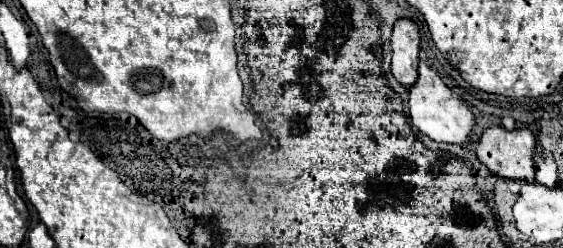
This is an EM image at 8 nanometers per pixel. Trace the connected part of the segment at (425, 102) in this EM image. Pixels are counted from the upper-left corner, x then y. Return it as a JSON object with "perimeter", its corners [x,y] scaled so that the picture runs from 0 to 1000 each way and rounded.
{"perimeter":[[[746,250],[742,290],[746,290],[742,331],[728,355],[725,403],[732,508],[739,508],[750,540],[764,548],[771,573],[796,573],[796,581],[831,573],[831,548],[838,540],[838,516],[845,500],[838,444],[817,395],[803,387],[803,363],[785,331],[785,315],[767,274],[760,274],[760,258]]]}

